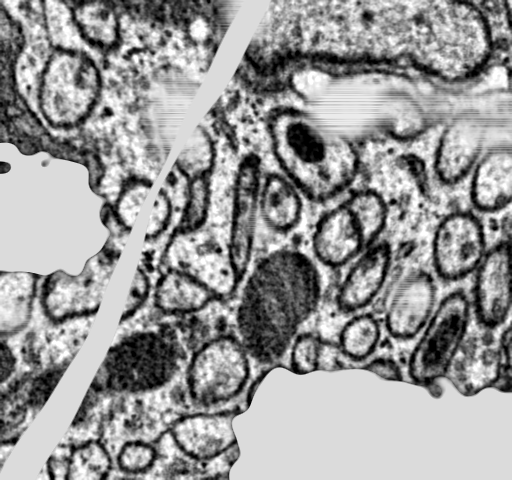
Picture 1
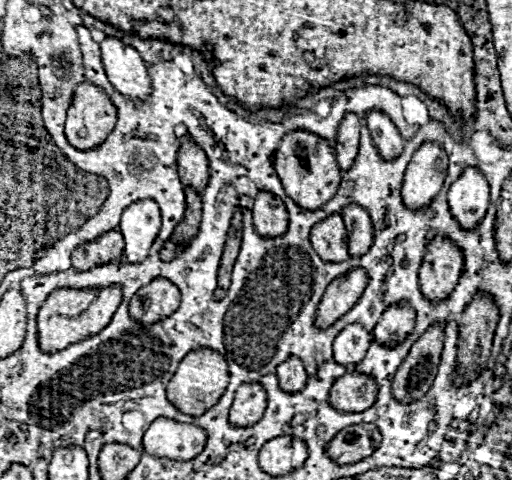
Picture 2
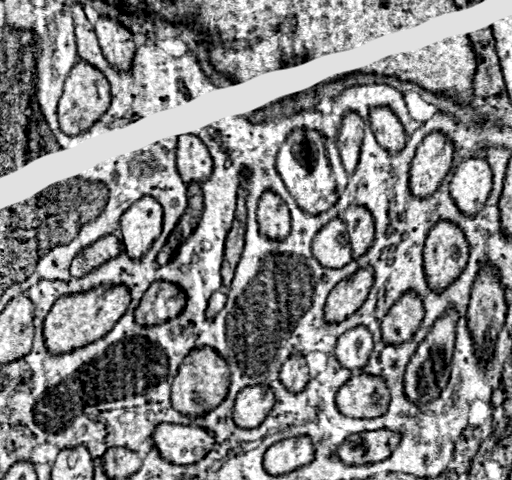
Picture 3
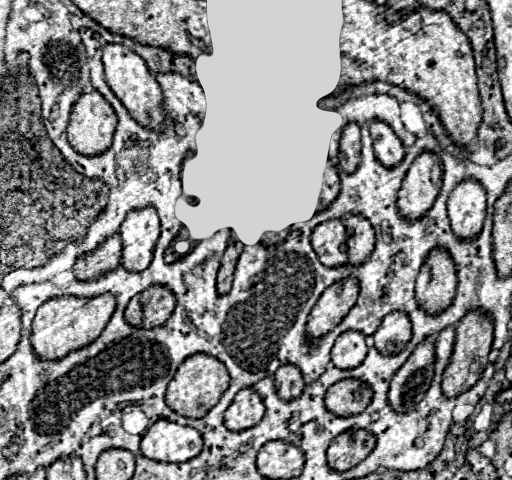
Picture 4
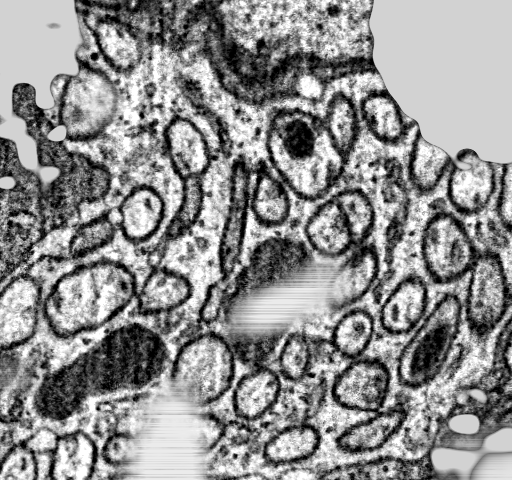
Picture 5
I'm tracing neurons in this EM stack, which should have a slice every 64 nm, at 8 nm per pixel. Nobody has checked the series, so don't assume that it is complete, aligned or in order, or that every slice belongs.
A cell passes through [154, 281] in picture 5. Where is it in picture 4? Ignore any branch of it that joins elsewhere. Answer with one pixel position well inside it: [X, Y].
[152, 308]

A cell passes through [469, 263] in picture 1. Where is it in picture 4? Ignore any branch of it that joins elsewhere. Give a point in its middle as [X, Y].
[436, 285]

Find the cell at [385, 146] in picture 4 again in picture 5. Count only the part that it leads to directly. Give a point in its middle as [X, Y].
[382, 114]

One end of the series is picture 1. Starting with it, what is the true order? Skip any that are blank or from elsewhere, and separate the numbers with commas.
1, 5, 3, 2, 4

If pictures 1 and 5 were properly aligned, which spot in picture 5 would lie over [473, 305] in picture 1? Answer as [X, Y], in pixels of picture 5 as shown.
[470, 298]

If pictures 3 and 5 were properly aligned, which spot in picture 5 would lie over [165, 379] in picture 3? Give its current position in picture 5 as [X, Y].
[164, 371]

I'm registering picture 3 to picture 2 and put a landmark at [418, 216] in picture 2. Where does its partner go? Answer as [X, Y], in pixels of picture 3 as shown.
[419, 213]

